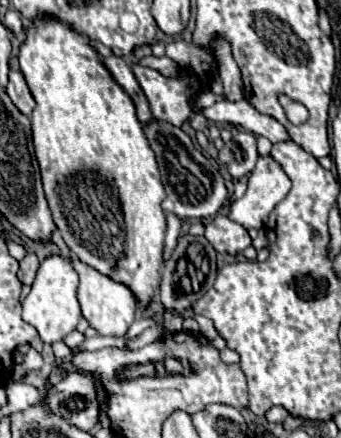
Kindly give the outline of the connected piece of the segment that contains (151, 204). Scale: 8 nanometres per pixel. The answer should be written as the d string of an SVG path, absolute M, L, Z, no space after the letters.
M35 18L25 30L25 42L19 46L19 66L37 102L31 114L33 144L53 222L81 262L127 284L137 296L139 306L145 308L159 290L165 238L165 212L161 210L161 202L165 200L165 188L155 152L137 120L135 104L115 78L111 78L111 72L103 66L99 52L89 40L67 26L67 22L59 22L59 18Z

